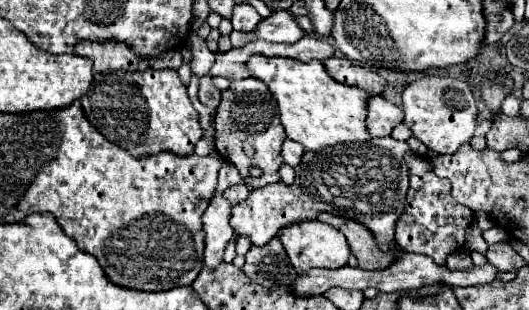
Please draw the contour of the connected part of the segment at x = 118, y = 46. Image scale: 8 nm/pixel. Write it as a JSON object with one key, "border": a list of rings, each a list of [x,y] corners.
{"border":[[[79,40],[75,44],[75,52],[79,56],[87,56],[93,60],[95,72],[105,72],[109,68],[121,68],[121,70],[137,70],[137,64],[141,56],[137,56],[125,42],[91,42],[91,40]]]}

